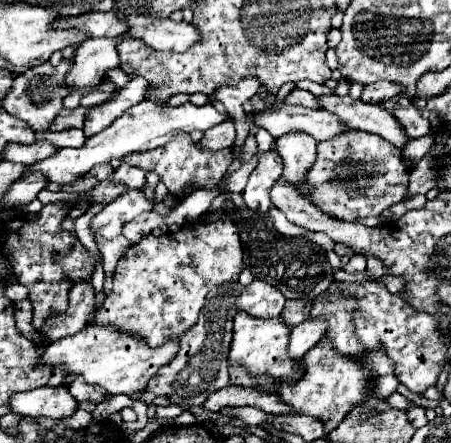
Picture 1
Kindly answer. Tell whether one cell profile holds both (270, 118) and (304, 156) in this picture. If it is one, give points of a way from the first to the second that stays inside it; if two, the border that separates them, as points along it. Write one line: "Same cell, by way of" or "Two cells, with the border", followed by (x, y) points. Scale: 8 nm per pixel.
Two cells, with the border (275, 138), (281, 137), (282, 135), (291, 132), (291, 130), (300, 130), (314, 137), (314, 139), (316, 139), (317, 142)

